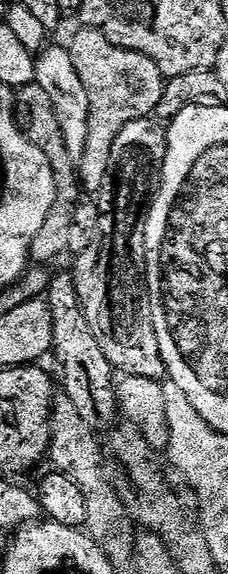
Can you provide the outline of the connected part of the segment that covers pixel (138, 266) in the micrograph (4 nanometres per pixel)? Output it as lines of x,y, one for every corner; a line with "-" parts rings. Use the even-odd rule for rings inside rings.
143,117
122,127
118,139
114,139
114,151
110,151
106,183
98,194
98,239
75,258
76,269
71,270
86,323
90,323
90,331
94,331
98,347
106,351
113,370
126,377
155,381
160,381
166,370
150,311
144,232
152,198
164,173
167,150
168,134
159,120

